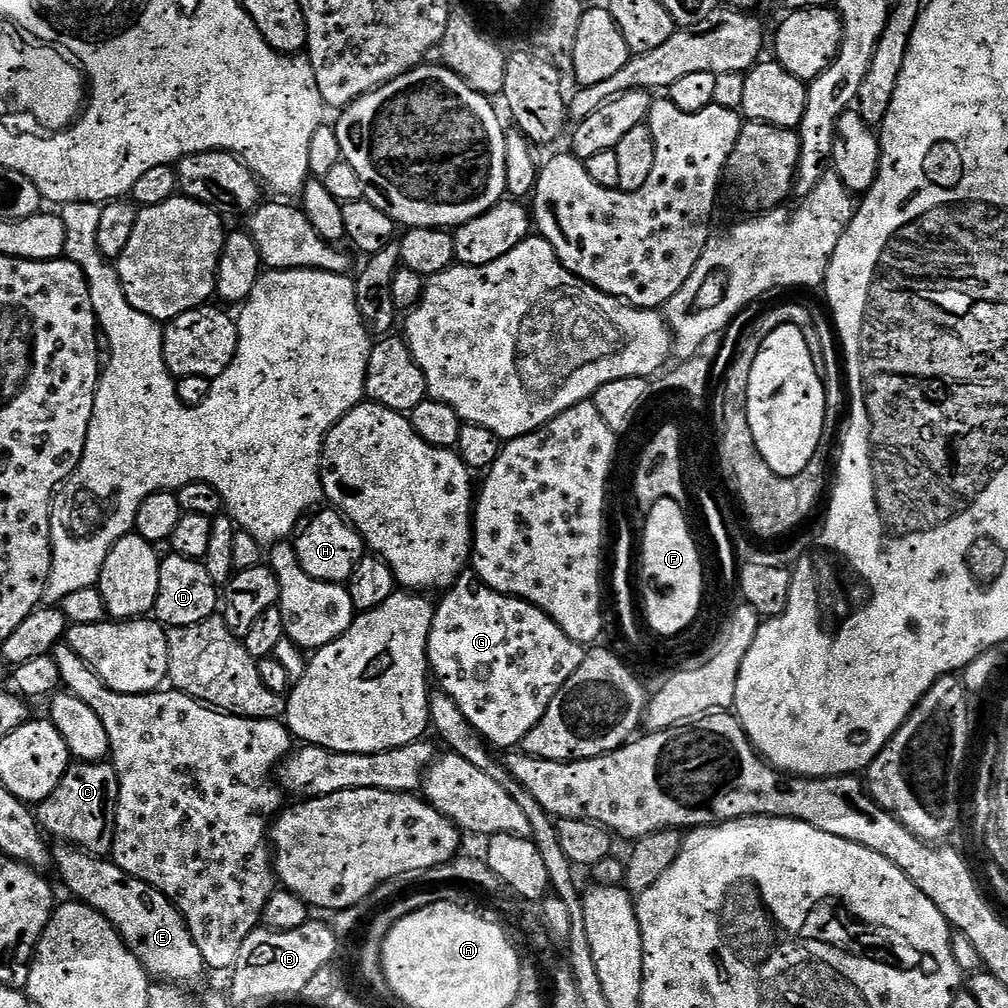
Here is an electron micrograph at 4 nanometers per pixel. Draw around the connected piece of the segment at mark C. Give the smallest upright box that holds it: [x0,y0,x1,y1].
[35,762,119,858]

